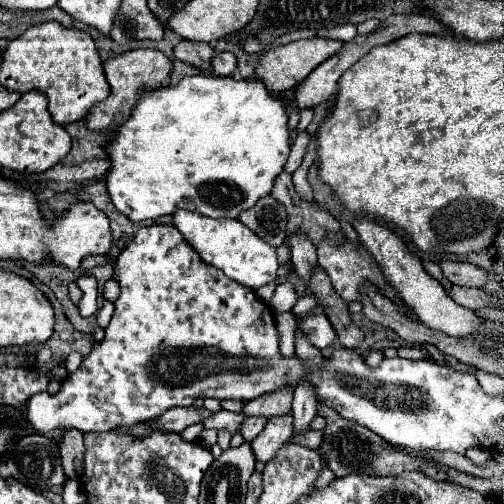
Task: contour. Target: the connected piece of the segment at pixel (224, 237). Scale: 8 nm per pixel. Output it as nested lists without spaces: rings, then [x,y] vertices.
[[[177,210],[173,216],[173,224],[185,236],[187,244],[201,256],[201,260],[221,270],[227,278],[233,278],[235,282],[253,290],[275,280],[279,268],[275,248],[269,246],[265,240],[259,240],[259,236],[255,236],[255,232],[245,228],[245,224],[239,224],[233,218],[215,220],[189,210]]]

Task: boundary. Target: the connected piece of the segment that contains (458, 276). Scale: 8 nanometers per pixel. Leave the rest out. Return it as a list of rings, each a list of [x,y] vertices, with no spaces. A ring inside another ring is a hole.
[[[441,260],[439,268],[443,272],[443,276],[459,286],[473,286],[479,288],[483,286],[491,276],[487,272],[483,272],[481,268],[467,264],[467,262],[453,262],[453,260]]]

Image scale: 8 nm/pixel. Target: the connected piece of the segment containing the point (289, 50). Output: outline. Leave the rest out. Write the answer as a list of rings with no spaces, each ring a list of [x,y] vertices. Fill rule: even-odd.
[[[307,38],[307,40],[297,40],[297,42],[289,42],[285,46],[275,46],[267,52],[261,54],[259,62],[255,64],[255,78],[261,80],[265,84],[265,88],[269,92],[285,92],[295,88],[301,80],[307,78],[307,74],[321,64],[323,60],[327,60],[329,56],[333,56],[335,52],[339,52],[339,48],[343,48],[343,42],[339,40],[327,40],[327,38]]]

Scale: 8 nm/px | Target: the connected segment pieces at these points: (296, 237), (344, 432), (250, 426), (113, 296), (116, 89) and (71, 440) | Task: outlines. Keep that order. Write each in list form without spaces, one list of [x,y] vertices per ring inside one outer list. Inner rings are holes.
[[[289,234],[285,238],[287,248],[291,250],[291,260],[295,264],[295,272],[297,276],[307,282],[307,276],[311,274],[311,270],[317,266],[317,254],[315,254],[315,244],[305,236],[305,234]]]
[[[325,404],[317,406],[317,414],[327,420],[321,450],[327,454],[327,458],[329,458],[327,466],[335,472],[335,476],[347,476],[351,472],[363,472],[369,476],[397,476],[403,470],[415,470],[415,464],[433,464],[431,460],[425,460],[425,458],[415,458],[415,456],[407,456],[403,452],[381,448],[385,444],[385,440],[381,436],[375,436],[375,432],[371,432],[351,420],[341,418],[333,408],[327,408]]]
[[[251,416],[251,418],[245,418],[245,422],[243,422],[241,428],[239,428],[239,432],[241,432],[243,438],[245,438],[245,442],[251,442],[251,440],[265,428],[267,420],[269,420],[269,418],[263,418],[263,416]]]
[[[111,278],[111,280],[107,280],[107,282],[105,282],[105,286],[103,286],[103,292],[101,292],[101,294],[103,294],[103,298],[105,298],[105,300],[115,302],[119,296],[119,282],[117,282],[117,280],[113,280],[113,278]]]
[[[137,48],[137,50],[129,50],[129,52],[123,52],[123,54],[117,54],[113,58],[109,58],[103,64],[103,68],[105,68],[107,82],[111,86],[111,94],[107,96],[107,100],[95,104],[89,110],[87,126],[91,130],[115,130],[119,124],[123,124],[123,120],[127,120],[127,114],[129,114],[131,106],[139,98],[139,88],[143,84],[145,86],[169,84],[173,62],[161,50],[155,50],[155,48]]]
[[[67,430],[63,442],[59,444],[61,458],[63,458],[63,470],[71,480],[79,480],[83,474],[83,454],[85,454],[85,442],[83,434],[79,430]]]

